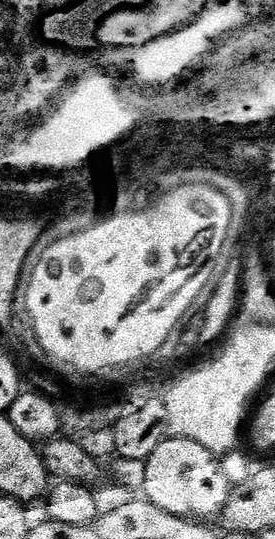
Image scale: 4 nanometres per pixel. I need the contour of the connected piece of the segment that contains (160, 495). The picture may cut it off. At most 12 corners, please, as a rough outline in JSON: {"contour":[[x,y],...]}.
{"contour":[[168,436],[142,496],[174,517],[222,514],[232,486],[201,443]]}

